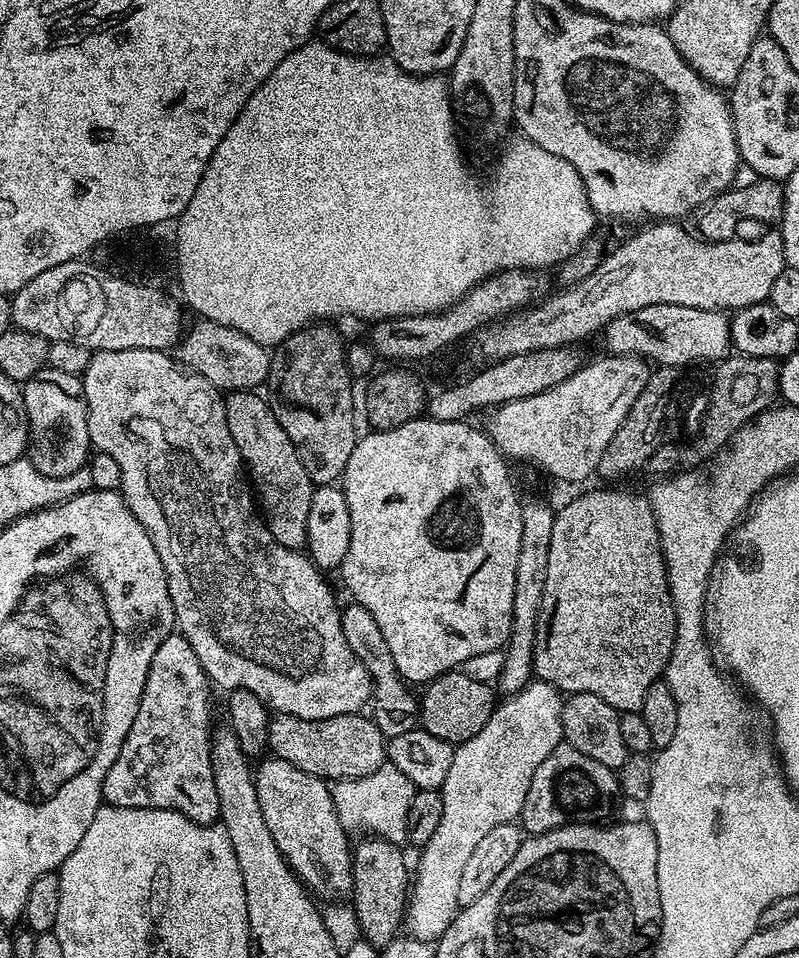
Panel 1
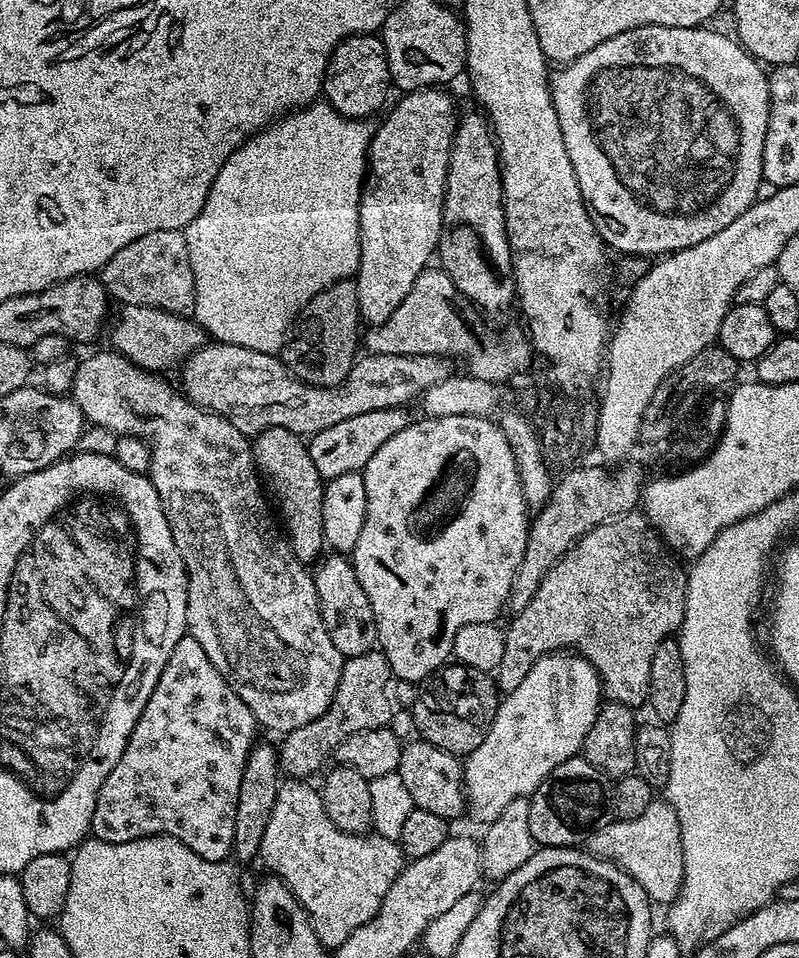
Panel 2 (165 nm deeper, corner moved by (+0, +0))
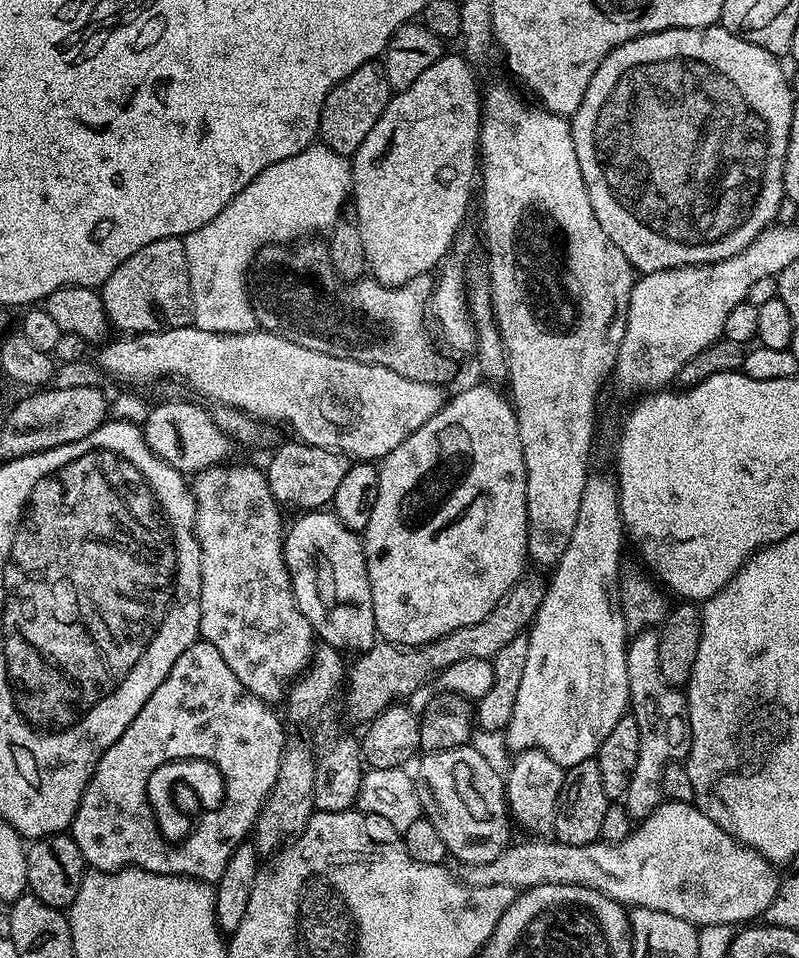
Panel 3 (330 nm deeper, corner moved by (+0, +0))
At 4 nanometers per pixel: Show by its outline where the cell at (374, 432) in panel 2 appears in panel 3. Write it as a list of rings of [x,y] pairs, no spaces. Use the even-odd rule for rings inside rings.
[[[289,438],[285,444],[278,445],[276,453],[269,458],[266,475],[276,503],[285,509],[324,510],[331,505],[338,485],[341,484],[342,478],[346,478],[348,467],[349,457],[334,448],[310,446],[303,444],[301,440]]]

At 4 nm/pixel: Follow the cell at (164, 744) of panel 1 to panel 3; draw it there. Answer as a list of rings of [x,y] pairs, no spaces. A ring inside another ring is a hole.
[[[197,638],[182,653],[182,658],[178,658],[178,662],[174,662],[174,666],[170,666],[170,674],[166,674],[162,686],[158,686],[158,690],[154,690],[154,694],[150,694],[146,706],[142,706],[142,710],[138,710],[138,718],[134,718],[134,722],[130,722],[130,726],[126,726],[122,738],[118,738],[118,742],[114,742],[114,746],[110,746],[110,750],[106,750],[106,754],[102,754],[102,758],[96,763],[96,769],[82,794],[70,829],[72,841],[78,846],[78,850],[82,850],[85,865],[98,872],[116,872],[119,868],[131,866],[154,874],[188,876],[192,880],[205,882],[215,882],[218,878],[222,878],[222,870],[226,870],[226,862],[230,862],[234,850],[238,850],[238,846],[253,835],[258,814],[274,786],[274,780],[278,778],[278,766],[282,766],[282,757],[286,747],[285,721],[283,719],[280,721],[276,717],[276,711],[275,707],[265,704],[254,694],[250,694],[250,690],[246,690],[246,686],[242,686],[242,682],[238,682],[238,674],[234,674],[234,670],[230,670],[230,666],[226,666],[226,658],[222,658],[222,654],[218,654],[218,649],[209,640]],[[186,754],[210,756],[210,760],[206,760],[206,764],[192,762],[192,764],[182,764],[182,766],[180,764],[170,766],[170,768],[182,768],[182,770],[180,772],[176,772],[176,770],[162,772],[164,776],[158,776],[158,770],[154,770],[154,766],[158,766],[160,762],[164,762],[168,758],[176,758],[176,756],[186,756]],[[176,780],[184,780],[184,788],[170,786]]]

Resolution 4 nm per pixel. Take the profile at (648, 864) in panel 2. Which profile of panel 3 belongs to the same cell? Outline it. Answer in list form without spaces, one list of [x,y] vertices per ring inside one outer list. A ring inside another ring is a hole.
[[[670,799],[659,804],[645,820],[633,827],[624,841],[617,844],[561,844],[555,838],[528,838],[525,844],[513,843],[498,858],[494,858],[494,862],[474,864],[463,871],[463,879],[478,886],[510,886],[523,890],[547,884],[585,884],[587,888],[614,898],[619,904],[662,910],[700,928],[719,924],[744,926],[763,917],[776,900],[782,883],[782,876],[776,873],[779,872],[777,865],[726,834],[718,822],[710,822],[710,818],[706,818],[695,803]]]

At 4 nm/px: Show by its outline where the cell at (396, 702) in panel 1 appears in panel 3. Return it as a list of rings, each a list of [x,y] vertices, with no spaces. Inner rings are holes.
[[[308,510],[297,516],[300,517],[293,524],[291,521],[284,537],[284,561],[292,576],[292,593],[298,610],[306,614],[306,622],[310,622],[313,633],[331,648],[339,648],[344,654],[370,650],[378,642],[378,633],[361,537],[350,531],[331,510]]]

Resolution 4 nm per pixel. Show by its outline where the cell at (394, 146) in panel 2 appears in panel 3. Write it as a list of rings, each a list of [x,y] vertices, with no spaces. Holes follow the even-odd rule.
[[[445,54],[429,66],[406,90],[388,101],[374,130],[366,134],[362,146],[351,157],[351,199],[356,199],[354,219],[366,249],[367,271],[380,284],[393,288],[439,269],[452,250],[456,236],[465,227],[468,203],[474,200],[472,183],[478,180],[478,149],[482,119],[482,92],[476,89],[473,65],[463,55]]]

